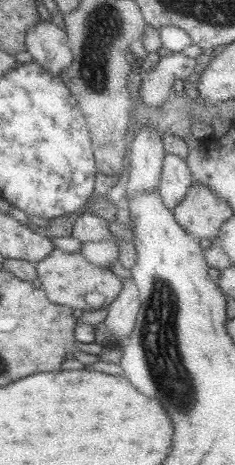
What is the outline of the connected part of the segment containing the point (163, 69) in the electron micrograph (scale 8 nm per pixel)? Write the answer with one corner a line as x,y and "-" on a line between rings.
173,52
161,57
153,69
140,72
140,100
149,108
161,108
174,89
176,81
190,76
196,65
196,59
186,56
183,52

